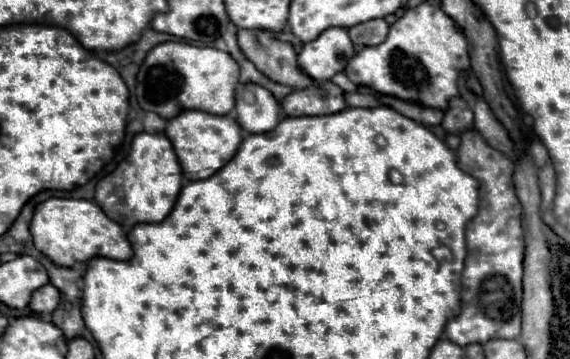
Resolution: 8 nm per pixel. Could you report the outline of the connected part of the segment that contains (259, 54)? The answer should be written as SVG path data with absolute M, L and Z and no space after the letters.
M239 29L237 41L241 51L255 67L271 81L289 85L293 89L305 89L313 81L297 67L297 53L293 45L277 39L277 33L261 29Z

